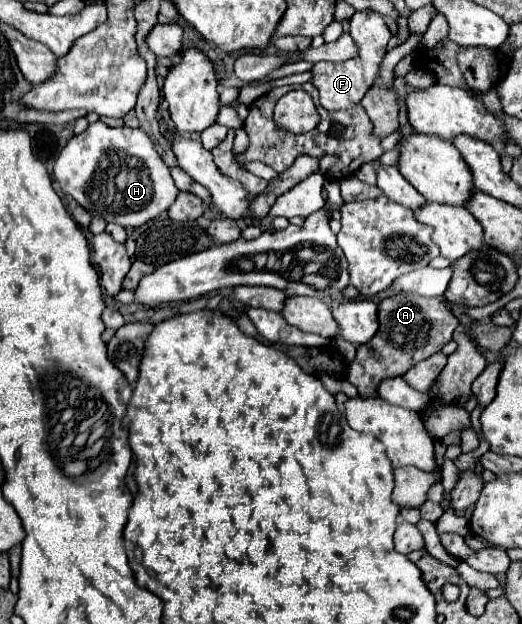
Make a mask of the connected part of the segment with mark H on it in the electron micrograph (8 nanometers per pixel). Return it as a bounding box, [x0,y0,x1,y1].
[54,120,178,228]

